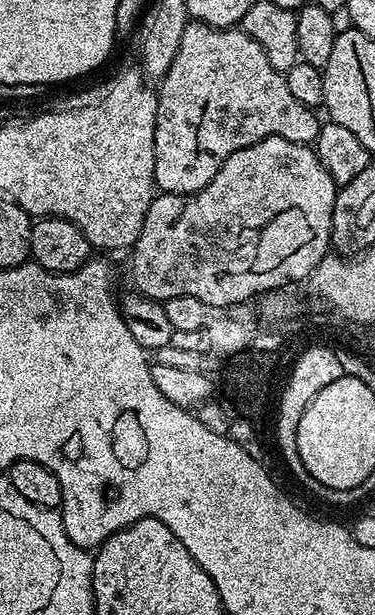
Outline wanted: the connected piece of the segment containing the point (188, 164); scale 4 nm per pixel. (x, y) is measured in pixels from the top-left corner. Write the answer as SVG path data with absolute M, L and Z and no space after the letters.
M198 22L187 24L181 37L180 48L177 50L176 57L173 58L172 65L169 66L168 72L164 74L162 79L158 81L157 95L159 97L159 105L155 115L155 186L160 193L172 192L178 196L191 196L194 192L199 192L205 186L211 184L211 179L215 177L217 170L221 170L225 158L229 158L237 150L241 150L245 146L253 146L270 136L280 136L291 142L311 146L314 145L319 133L321 120L320 117L315 117L315 114L317 114L316 109L309 105L303 105L297 98L293 98L293 93L287 85L286 75L275 69L273 62L269 62L269 58L262 46L239 26L214 28L208 24Z

